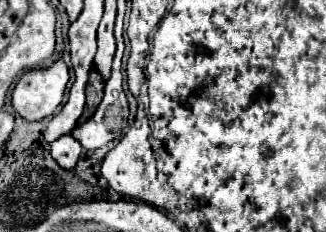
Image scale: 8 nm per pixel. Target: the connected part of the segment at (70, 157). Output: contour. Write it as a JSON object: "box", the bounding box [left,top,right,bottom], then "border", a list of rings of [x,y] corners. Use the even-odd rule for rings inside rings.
{"box":[50,134,82,170],"border":[[[70,134],[58,138],[58,142],[54,142],[50,146],[50,154],[52,158],[64,168],[64,170],[72,170],[78,162],[78,156],[82,152],[82,146],[78,140],[74,140]]]}

